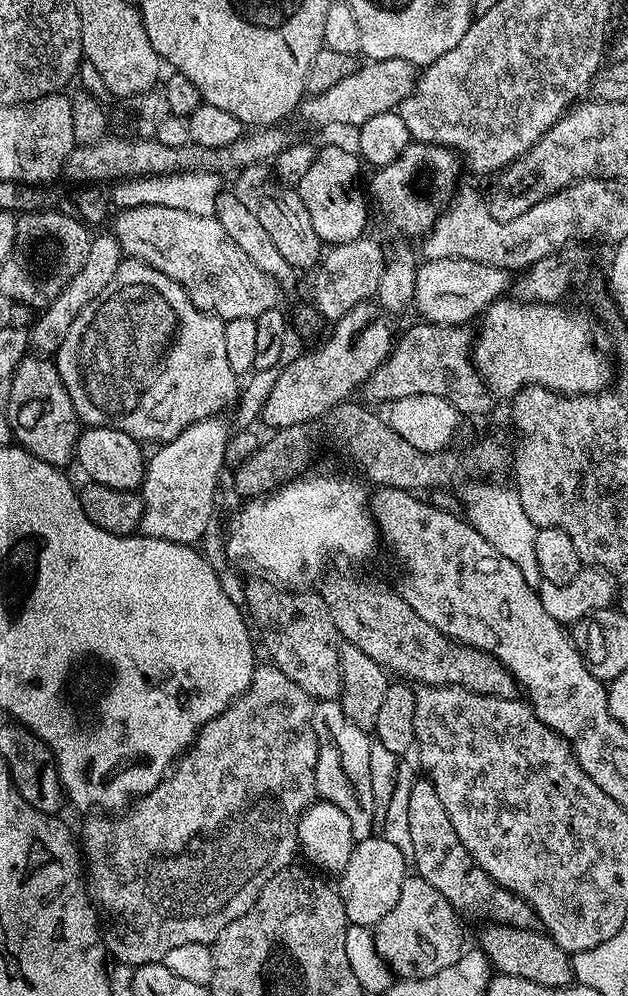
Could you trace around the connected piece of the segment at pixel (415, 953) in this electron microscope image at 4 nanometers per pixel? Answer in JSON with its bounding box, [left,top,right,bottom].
[374,874,466,980]

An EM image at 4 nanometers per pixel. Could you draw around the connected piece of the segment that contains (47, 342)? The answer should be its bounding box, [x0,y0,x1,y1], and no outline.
[30,235,125,354]

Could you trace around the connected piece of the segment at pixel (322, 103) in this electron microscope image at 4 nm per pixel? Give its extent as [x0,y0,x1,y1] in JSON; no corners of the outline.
[298,58,418,128]

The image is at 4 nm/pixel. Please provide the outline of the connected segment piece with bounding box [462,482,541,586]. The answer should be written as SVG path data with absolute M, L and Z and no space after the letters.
M488 482L472 483L469 483L469 488L462 493L462 508L468 523L474 526L474 530L478 530L478 534L482 534L482 538L486 538L486 542L490 542L490 546L494 546L494 550L498 550L498 554L510 558L510 562L514 562L514 566L522 570L522 578L526 578L526 582L539 585L541 578L538 557L534 555L537 526L530 522L530 518L526 518L526 510L522 510L522 502L516 497L515 487L503 488L500 482L493 483L496 484L493 488Z

